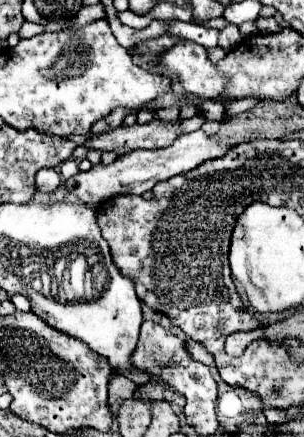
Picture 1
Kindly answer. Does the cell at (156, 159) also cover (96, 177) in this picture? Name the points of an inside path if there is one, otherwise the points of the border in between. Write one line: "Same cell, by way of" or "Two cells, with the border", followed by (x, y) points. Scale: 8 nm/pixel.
Same cell, by way of (149, 168)

